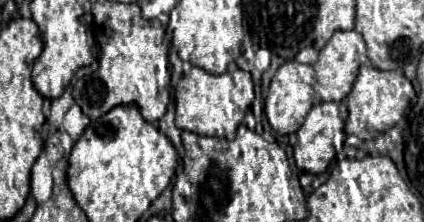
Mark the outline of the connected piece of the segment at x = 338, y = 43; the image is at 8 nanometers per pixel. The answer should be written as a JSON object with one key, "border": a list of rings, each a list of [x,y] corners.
{"border":[[[337,31],[327,41],[327,45],[321,49],[319,61],[313,65],[315,77],[317,77],[317,83],[315,83],[317,97],[321,101],[343,101],[351,91],[351,85],[357,77],[359,67],[367,65],[367,63],[369,63],[369,59],[367,59],[363,37],[357,31]]]}

